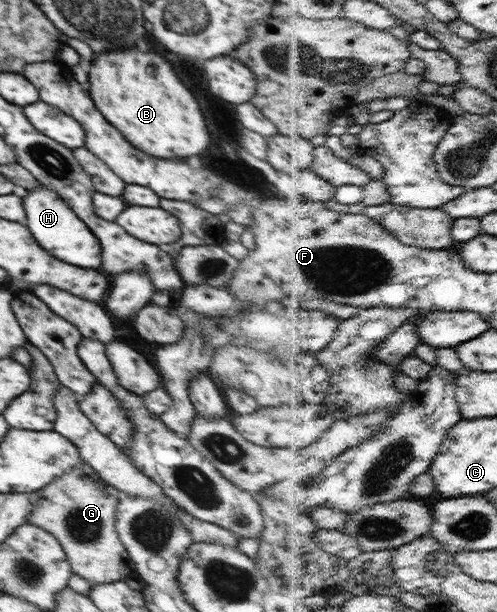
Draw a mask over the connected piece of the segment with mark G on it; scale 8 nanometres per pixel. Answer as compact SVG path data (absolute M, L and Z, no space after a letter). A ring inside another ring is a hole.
M80 461L62 478L41 488L35 509L27 516L28 523L52 533L62 545L73 574L89 583L104 584L122 581L135 575L135 566L115 529L117 504L121 493L105 483L88 463Z

